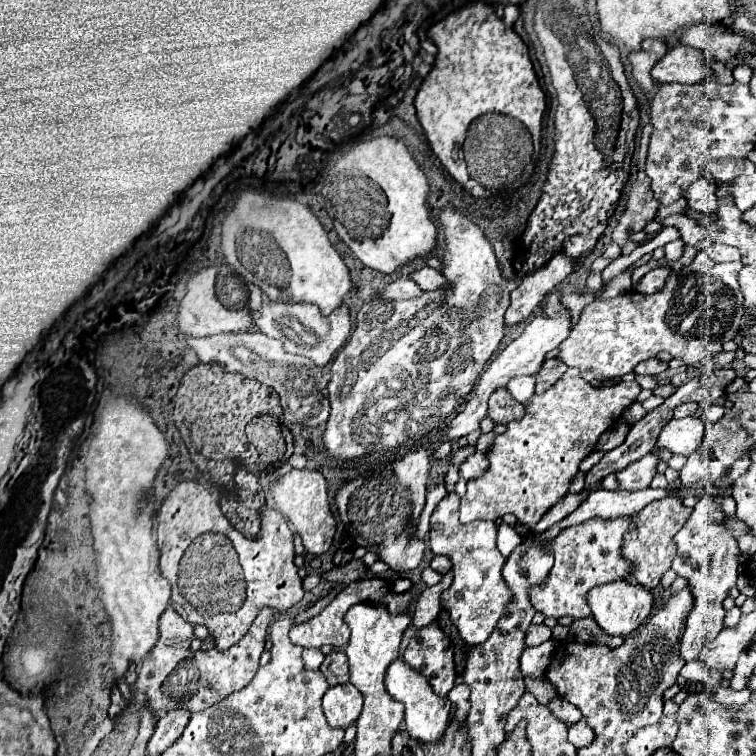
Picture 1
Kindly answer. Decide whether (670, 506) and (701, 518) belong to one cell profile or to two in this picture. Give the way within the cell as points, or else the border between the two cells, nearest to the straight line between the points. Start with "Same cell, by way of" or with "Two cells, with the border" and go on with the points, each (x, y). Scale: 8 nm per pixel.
Two cells, with the border (671, 569), (675, 553), (677, 553), (674, 536), (688, 521), (693, 508)

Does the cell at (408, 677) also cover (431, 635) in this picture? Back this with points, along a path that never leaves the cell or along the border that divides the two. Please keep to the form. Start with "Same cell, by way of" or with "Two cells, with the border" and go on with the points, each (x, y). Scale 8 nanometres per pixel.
Two cells, with the border (404, 660), (414, 670), (417, 670), (428, 679), (432, 690), (438, 696), (442, 698), (447, 697)

